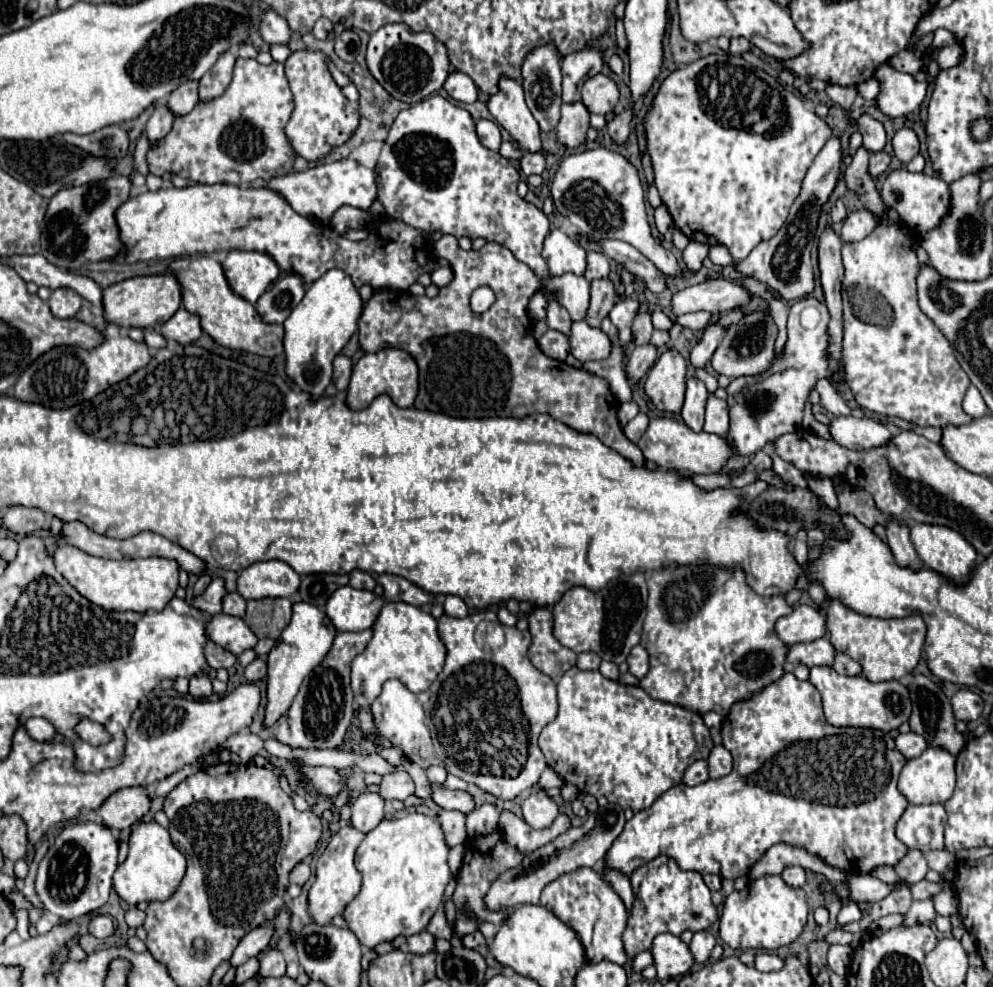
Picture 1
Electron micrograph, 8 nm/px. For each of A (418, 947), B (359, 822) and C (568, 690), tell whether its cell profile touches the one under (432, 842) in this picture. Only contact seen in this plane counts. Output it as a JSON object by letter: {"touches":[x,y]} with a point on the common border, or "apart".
{"A":{"touches":[409,935]},"B":{"touches":[375,827]},"C":"apart"}

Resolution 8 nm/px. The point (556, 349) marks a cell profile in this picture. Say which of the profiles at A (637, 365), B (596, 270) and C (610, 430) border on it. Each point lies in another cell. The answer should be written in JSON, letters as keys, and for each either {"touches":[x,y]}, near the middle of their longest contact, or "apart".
{"A":"apart","B":"apart","C":{"touches":[547,355]}}

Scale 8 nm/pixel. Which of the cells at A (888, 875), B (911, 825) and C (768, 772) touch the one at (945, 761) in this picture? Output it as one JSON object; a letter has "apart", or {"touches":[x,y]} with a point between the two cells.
{"A":"apart","B":{"touches":[926,804]},"C":{"touches":[898,786]}}

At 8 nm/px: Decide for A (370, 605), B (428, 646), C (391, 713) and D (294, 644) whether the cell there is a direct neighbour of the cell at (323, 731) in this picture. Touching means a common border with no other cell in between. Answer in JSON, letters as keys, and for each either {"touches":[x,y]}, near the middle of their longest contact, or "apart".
{"A":{"touches":[354,631]},"B":{"touches":[352,662]},"C":"apart","D":{"touches":[310,672]}}

